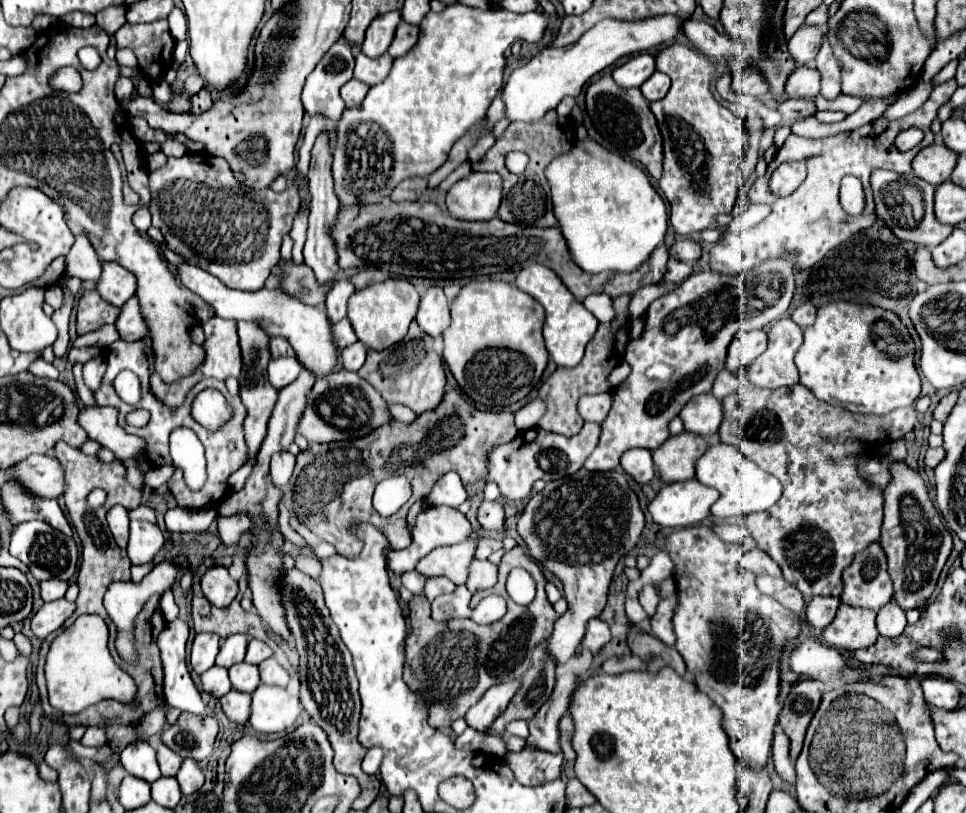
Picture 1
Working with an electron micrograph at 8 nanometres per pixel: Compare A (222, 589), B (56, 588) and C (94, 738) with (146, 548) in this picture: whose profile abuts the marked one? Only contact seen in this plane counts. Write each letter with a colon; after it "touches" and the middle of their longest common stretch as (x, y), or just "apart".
A: apart
B: apart
C: apart

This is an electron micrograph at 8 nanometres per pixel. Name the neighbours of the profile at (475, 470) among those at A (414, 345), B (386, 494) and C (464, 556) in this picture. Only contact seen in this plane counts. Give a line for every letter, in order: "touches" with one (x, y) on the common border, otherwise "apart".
A: touches (436, 407)
B: touches (379, 482)
C: apart

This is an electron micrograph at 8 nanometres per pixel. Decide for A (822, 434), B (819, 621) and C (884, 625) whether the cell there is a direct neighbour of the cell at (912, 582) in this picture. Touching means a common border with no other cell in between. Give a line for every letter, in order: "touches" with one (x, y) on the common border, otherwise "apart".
A: touches (883, 515)
B: apart
C: touches (898, 605)

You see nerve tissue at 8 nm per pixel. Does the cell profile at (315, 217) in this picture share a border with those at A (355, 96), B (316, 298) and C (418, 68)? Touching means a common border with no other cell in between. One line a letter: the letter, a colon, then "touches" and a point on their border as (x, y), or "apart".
A: apart
B: touches (314, 274)
C: touches (333, 180)

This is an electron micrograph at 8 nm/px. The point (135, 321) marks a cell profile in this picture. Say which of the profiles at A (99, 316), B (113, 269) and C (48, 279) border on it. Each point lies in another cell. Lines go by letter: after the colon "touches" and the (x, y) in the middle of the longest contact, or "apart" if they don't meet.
A: touches (117, 316)
B: touches (127, 300)
C: apart

